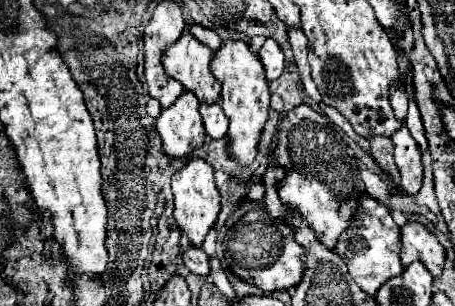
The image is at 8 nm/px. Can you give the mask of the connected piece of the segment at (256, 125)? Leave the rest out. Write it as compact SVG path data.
M225 41L225 45L215 53L211 61L211 71L221 83L221 107L229 119L227 131L227 153L237 159L241 167L249 167L257 155L257 143L269 113L269 87L265 81L263 65L259 57L243 41Z

